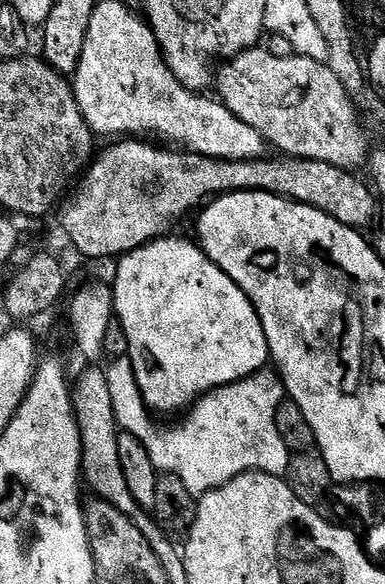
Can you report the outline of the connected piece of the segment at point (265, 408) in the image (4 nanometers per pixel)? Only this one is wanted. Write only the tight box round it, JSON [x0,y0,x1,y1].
[105,357,292,496]

